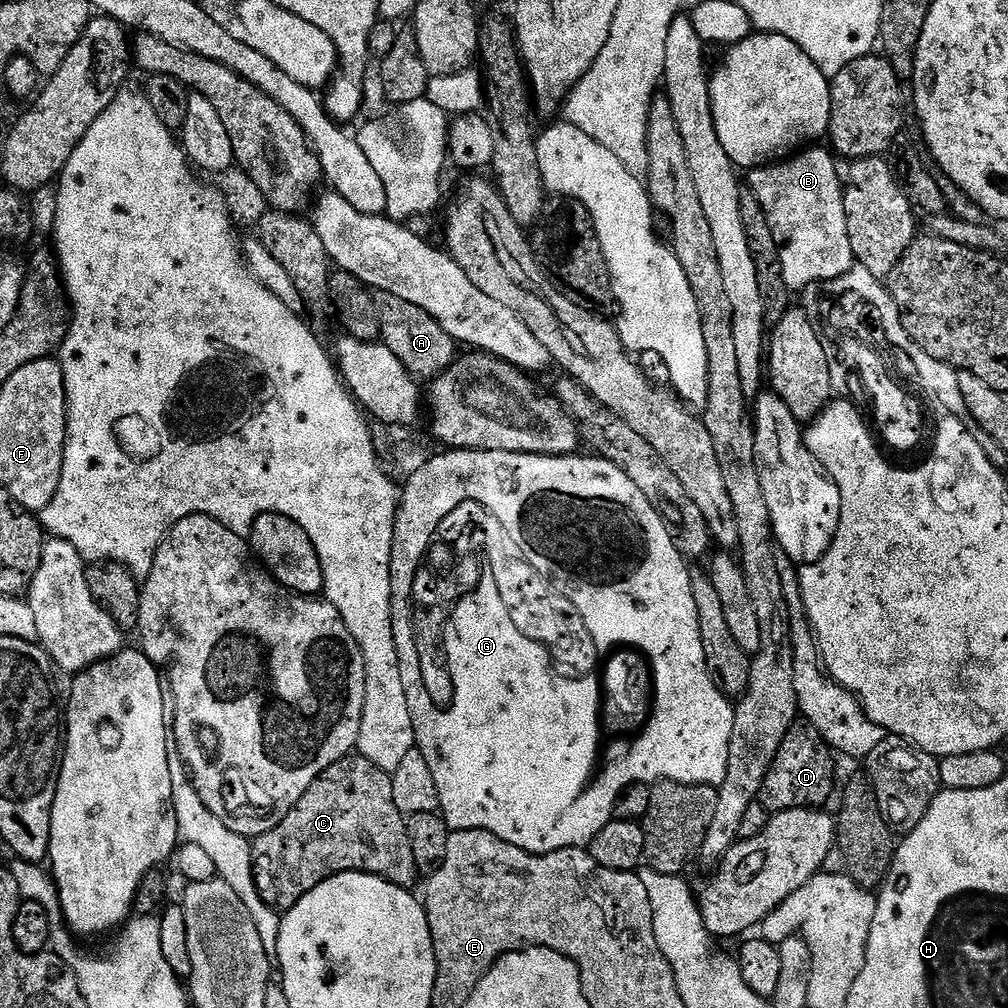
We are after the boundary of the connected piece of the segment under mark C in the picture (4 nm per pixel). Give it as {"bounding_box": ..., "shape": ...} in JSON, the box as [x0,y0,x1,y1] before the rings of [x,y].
{"bounding_box":[255,754,414,901],"shape":[[[363,754],[345,756],[343,760],[327,768],[320,779],[313,782],[307,794],[285,811],[288,813],[281,818],[280,824],[269,827],[264,835],[259,837],[260,849],[259,846],[255,849],[255,861],[263,863],[260,864],[261,871],[266,874],[281,901],[298,901],[310,894],[314,886],[343,872],[370,872],[382,877],[391,874],[400,882],[404,882],[411,874],[412,868],[414,869],[411,844],[404,842],[401,843],[401,848],[396,848],[396,839],[399,836],[401,839],[402,836],[402,824],[396,819],[401,819],[402,813],[396,807],[392,776],[384,773],[376,762]]]}

